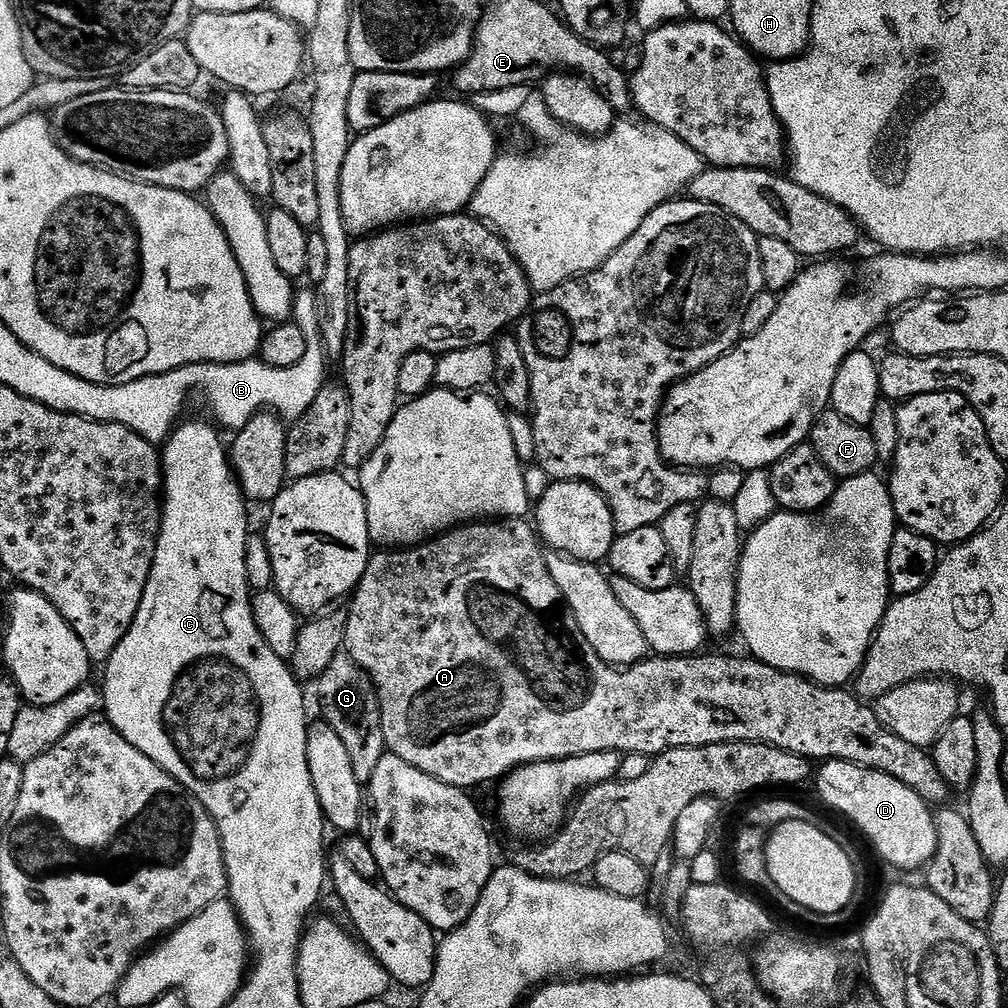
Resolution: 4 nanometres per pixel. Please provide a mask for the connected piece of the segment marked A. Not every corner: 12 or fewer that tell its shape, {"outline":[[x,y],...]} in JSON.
{"outline":[[527,519],[373,551],[343,651],[455,788],[722,742],[949,803],[755,658],[602,662]]}

